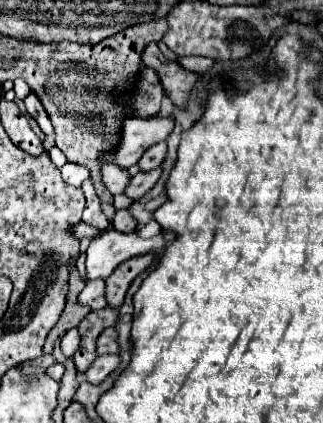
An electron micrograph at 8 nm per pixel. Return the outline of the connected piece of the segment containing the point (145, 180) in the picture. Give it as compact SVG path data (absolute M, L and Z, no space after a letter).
M155 168L155 170L151 170L151 172L137 172L137 174L131 178L131 182L127 184L125 196L131 198L131 200L143 198L143 196L153 188L153 184L157 182L159 174L161 174L161 168Z

